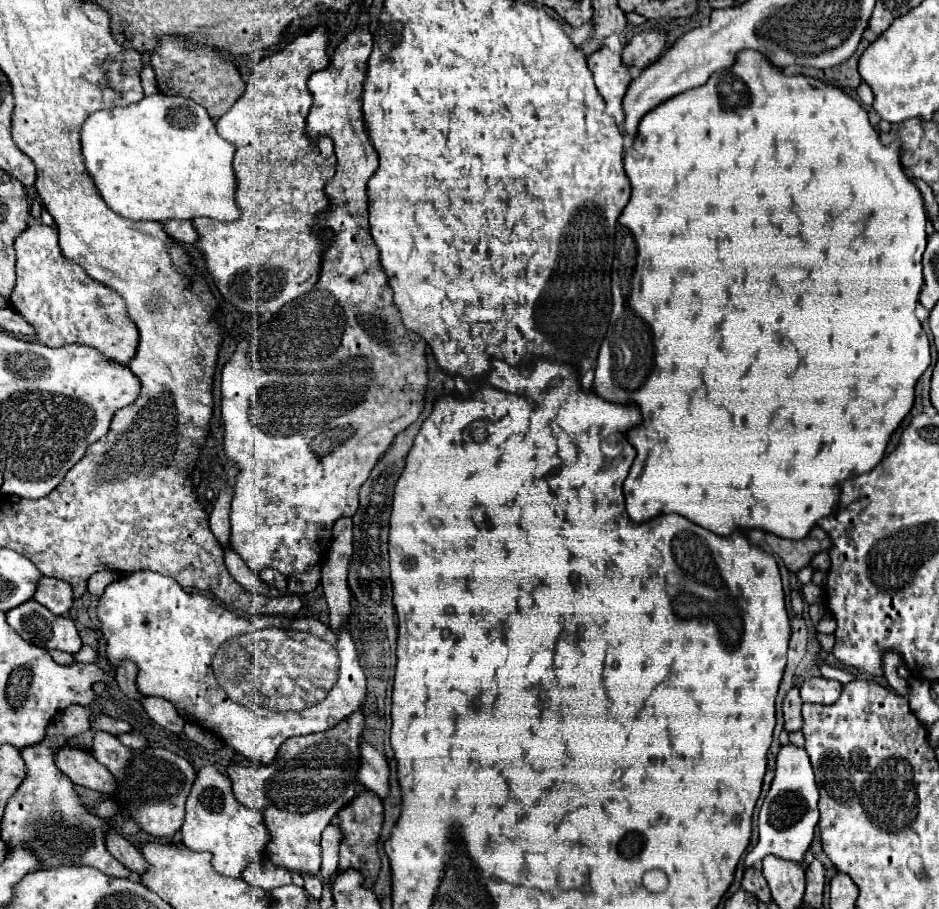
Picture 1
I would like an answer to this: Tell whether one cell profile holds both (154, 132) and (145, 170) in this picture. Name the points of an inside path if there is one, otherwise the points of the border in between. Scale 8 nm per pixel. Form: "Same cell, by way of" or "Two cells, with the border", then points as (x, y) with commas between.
Same cell, by way of (164, 138)

